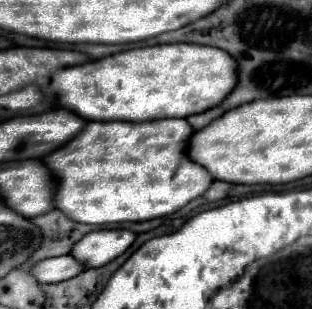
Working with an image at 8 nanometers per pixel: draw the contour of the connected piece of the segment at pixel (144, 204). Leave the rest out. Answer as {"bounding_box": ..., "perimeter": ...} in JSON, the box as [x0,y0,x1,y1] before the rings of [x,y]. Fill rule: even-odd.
{"bounding_box":[43,118,215,224],"perimeter":[[[183,118],[89,122],[75,140],[43,158],[53,176],[59,176],[55,208],[83,224],[143,222],[181,210],[185,204],[205,194],[215,182],[187,152],[193,132],[191,124]]]}

